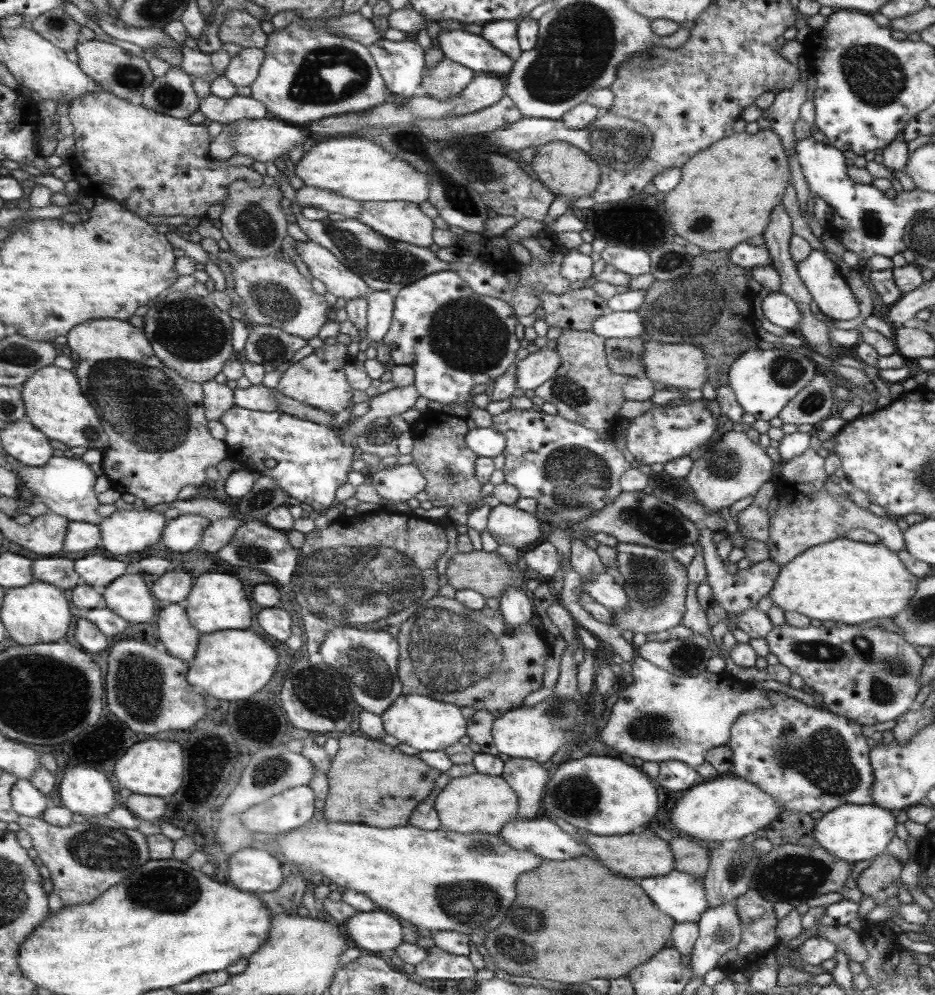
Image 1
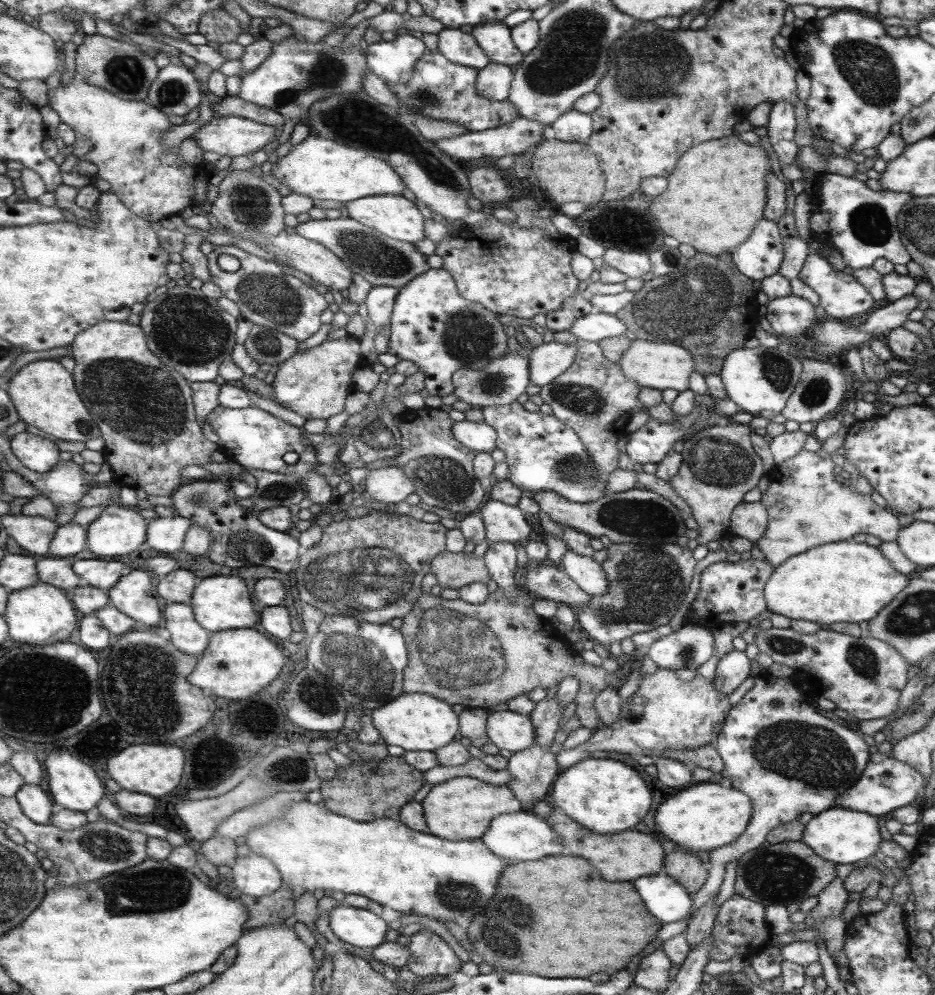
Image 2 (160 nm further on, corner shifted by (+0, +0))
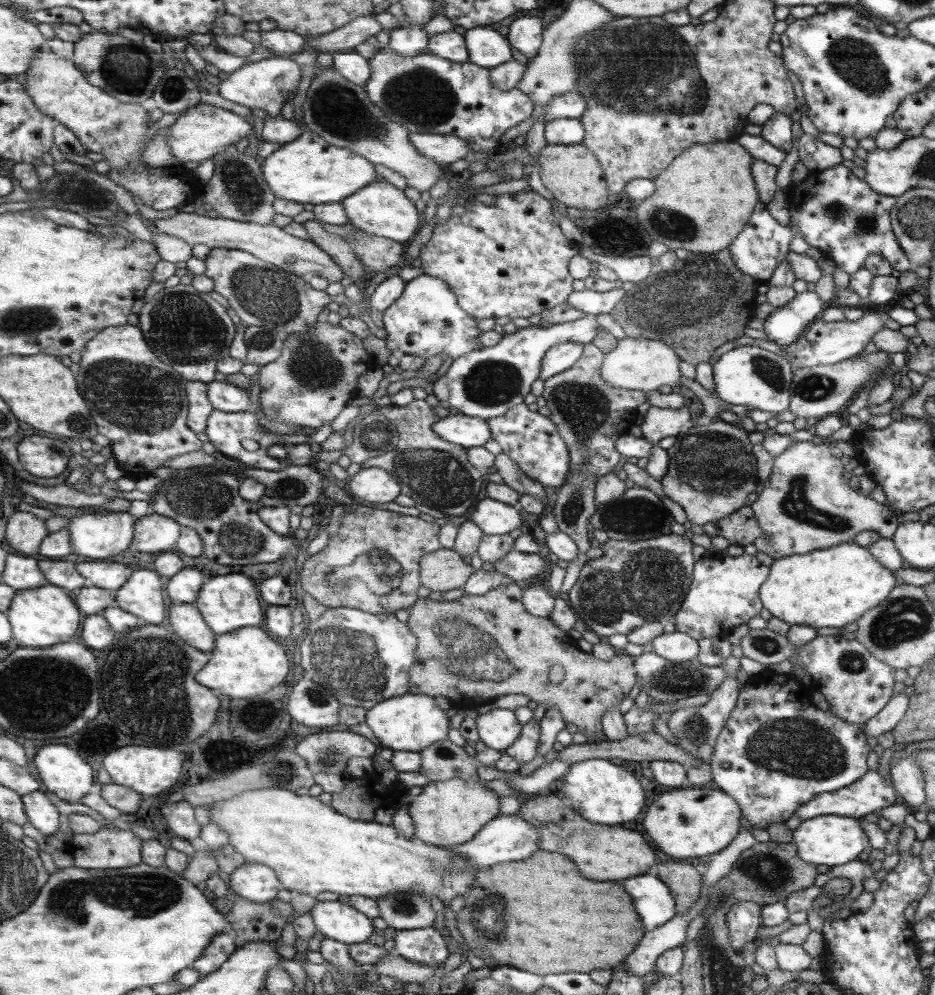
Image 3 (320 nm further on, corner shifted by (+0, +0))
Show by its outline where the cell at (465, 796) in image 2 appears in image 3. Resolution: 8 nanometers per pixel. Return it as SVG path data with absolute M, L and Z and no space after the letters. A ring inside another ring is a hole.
M453 778L451 780L429 782L421 787L421 792L410 798L406 806L407 814L414 826L413 838L425 844L454 847L474 839L482 827L498 814L498 796L483 784Z

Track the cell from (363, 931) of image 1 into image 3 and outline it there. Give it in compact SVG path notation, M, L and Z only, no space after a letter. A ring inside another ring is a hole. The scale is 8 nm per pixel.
M337 900L316 901L309 911L318 930L327 938L354 945L369 941L375 932L372 919L350 903Z

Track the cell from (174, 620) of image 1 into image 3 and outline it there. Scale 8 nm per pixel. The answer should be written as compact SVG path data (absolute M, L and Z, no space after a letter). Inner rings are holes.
M195 603L173 604L175 606L171 606L168 618L172 630L178 632L179 636L183 636L183 640L187 640L191 646L203 652L213 652L218 635L211 625L205 622L205 617L198 606Z

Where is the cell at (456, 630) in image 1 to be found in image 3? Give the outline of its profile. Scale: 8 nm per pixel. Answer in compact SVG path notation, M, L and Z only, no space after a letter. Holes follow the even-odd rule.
M514 582L508 585L499 585L494 589L481 594L481 596L471 596L471 594L464 594L457 600L453 602L444 601L433 601L428 597L419 598L410 608L408 608L408 621L406 624L409 629L418 639L417 646L417 657L416 662L410 669L410 685L409 692L415 694L425 694L429 696L443 696L449 700L452 707L455 707L458 712L470 711L477 708L479 705L486 704L487 702L497 699L499 696L505 696L505 694L523 694L529 698L531 705L535 704L545 704L545 706L553 708L558 708L560 710L561 720L567 724L573 724L576 726L576 732L581 732L585 736L587 742L599 742L605 740L605 734L602 732L602 716L605 714L606 710L611 707L615 707L629 694L629 690L633 688L635 684L635 674L633 674L633 666L631 666L631 656L625 656L617 654L609 660L599 660L599 658L594 658L592 654L583 654L579 648L577 648L576 637L569 638L567 632L560 629L548 618L531 616L529 612L526 611L524 606L523 589L515 585ZM559 665L565 671L565 676L561 682L555 684L547 680L547 676L551 666Z

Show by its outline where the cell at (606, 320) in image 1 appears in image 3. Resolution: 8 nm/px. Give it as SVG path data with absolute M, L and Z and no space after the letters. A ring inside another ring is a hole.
M593 315L572 322L553 324L548 328L529 326L518 328L513 334L501 334L501 339L490 347L481 347L467 355L453 359L445 374L432 383L432 394L447 402L462 415L486 421L503 415L512 406L523 403L529 386L537 380L543 355L556 344L574 342L587 344L601 328Z

